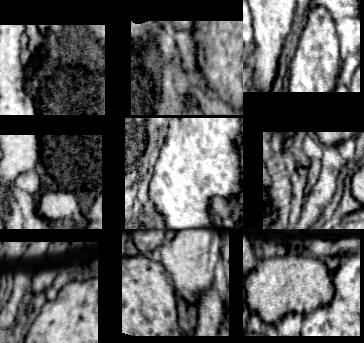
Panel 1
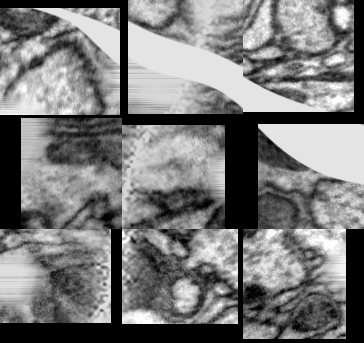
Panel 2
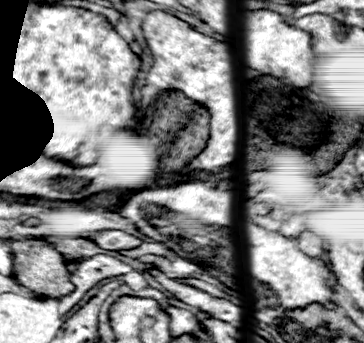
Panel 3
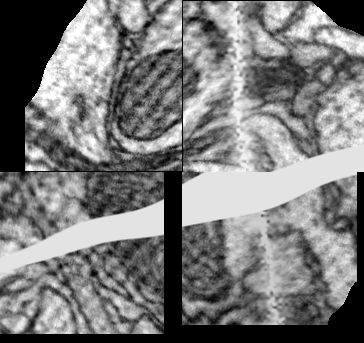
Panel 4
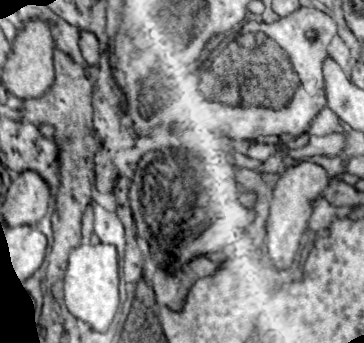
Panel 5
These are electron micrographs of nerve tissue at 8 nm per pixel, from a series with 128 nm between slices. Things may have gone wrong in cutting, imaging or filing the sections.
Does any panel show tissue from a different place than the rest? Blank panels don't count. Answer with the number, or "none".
none

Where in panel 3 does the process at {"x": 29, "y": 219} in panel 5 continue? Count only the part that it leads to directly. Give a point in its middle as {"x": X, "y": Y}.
{"x": 124, "y": 312}

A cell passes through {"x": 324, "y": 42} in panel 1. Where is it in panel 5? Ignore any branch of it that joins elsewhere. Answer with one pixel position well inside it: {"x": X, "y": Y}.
{"x": 91, "y": 294}

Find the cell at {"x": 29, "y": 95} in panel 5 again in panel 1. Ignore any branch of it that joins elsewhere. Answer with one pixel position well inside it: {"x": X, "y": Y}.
{"x": 292, "y": 284}

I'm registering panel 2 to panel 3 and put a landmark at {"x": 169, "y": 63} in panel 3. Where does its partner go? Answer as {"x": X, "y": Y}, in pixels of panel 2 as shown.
{"x": 272, "y": 264}

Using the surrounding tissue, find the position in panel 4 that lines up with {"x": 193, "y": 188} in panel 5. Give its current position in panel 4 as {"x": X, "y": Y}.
{"x": 153, "y": 187}

